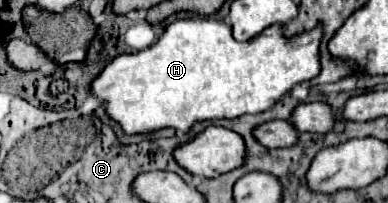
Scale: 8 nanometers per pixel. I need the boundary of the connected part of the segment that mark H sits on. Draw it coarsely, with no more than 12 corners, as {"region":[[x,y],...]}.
{"region":[[175,20],[91,92],[127,134],[265,112],[321,72],[323,26],[237,42]]}

